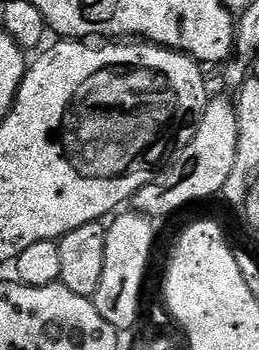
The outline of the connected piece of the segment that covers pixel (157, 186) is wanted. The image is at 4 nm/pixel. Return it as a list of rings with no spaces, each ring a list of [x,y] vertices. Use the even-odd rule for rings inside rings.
[[[211,96],[206,102],[206,109],[198,120],[198,130],[194,138],[175,156],[172,164],[158,174],[152,183],[148,183],[132,199],[137,212],[151,218],[166,217],[193,201],[202,201],[205,197],[214,197],[225,190],[228,175],[236,167],[236,151],[240,139],[238,106],[226,97]]]

